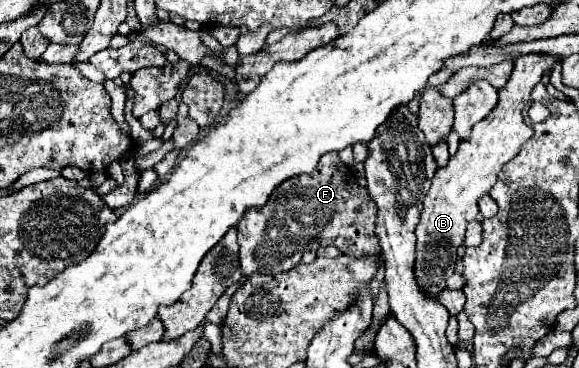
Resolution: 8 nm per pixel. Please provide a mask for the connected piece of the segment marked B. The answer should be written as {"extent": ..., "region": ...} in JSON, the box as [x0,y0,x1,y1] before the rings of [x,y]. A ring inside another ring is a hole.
{"extent":[415,54,563,296],"region":[[[523,54],[513,60],[513,72],[507,84],[499,90],[499,102],[487,118],[477,122],[471,130],[471,138],[461,140],[459,150],[449,158],[449,164],[437,168],[433,184],[425,196],[421,220],[415,228],[417,236],[417,262],[415,276],[419,286],[429,294],[437,296],[445,288],[445,276],[455,272],[457,248],[463,244],[467,224],[479,214],[477,202],[489,194],[495,178],[505,162],[509,162],[519,148],[533,136],[533,128],[525,122],[523,110],[531,106],[531,90],[541,82],[543,74],[553,70],[563,56],[553,54]]]}

